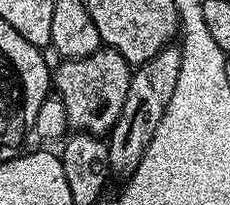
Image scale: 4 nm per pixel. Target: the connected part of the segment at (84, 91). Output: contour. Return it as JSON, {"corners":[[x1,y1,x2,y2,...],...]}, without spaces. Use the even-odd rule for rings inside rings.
{"corners":[[102,47,94,51,94,55,73,61,64,59,59,64,54,69,54,93,64,107,65,122,82,133,107,134,122,111,122,103,126,103,126,91,133,74,128,61,113,49]]}

